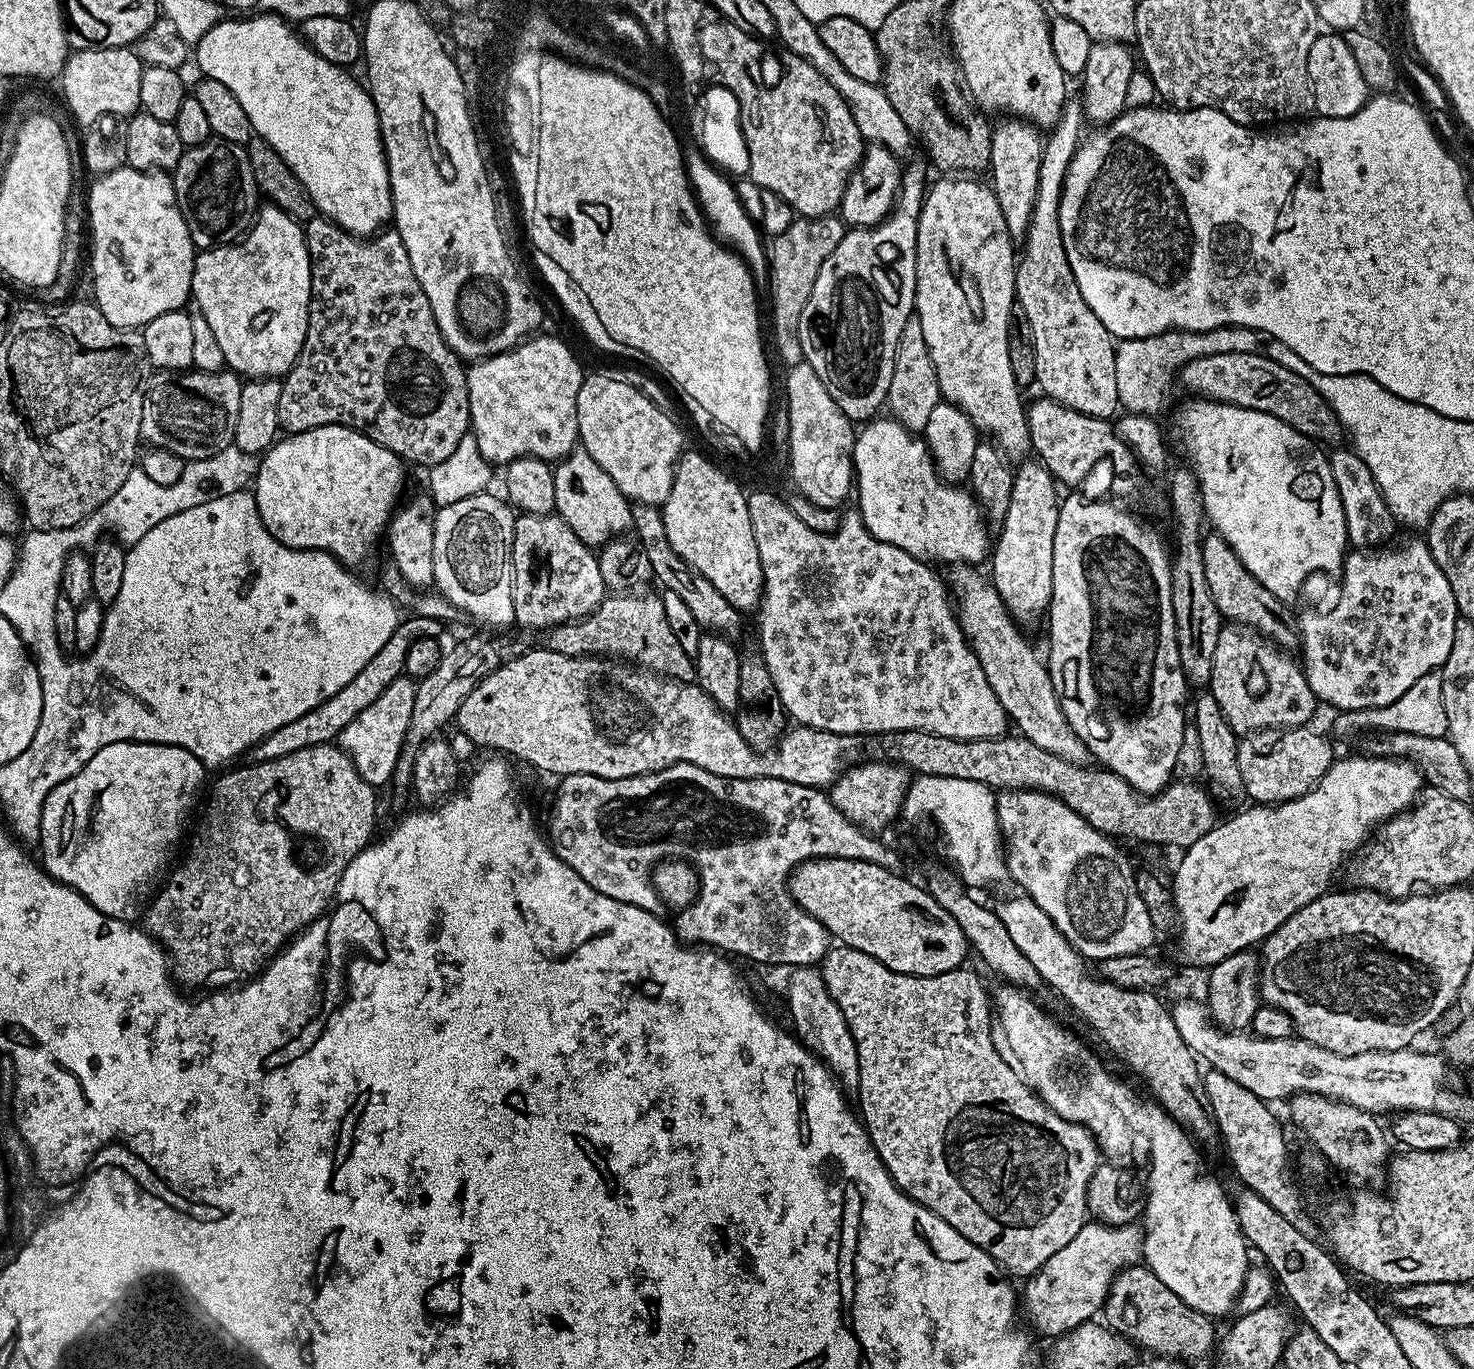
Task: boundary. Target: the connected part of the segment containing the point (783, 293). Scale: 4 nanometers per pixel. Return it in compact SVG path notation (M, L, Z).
M839 215L805 216L793 220L782 234L771 237L767 245L768 282L772 296L772 340L784 366L799 364L804 359L802 342L798 338L798 322L802 322L802 310L810 302L810 290L822 270L822 262L834 254L834 246L842 242L846 225Z

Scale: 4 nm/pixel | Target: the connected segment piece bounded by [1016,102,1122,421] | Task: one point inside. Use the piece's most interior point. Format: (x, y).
(1075, 355)

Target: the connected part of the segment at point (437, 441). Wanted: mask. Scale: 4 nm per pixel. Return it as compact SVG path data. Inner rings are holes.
M319 214L307 221L303 225L303 230L308 253L312 259L312 297L308 307L308 325L304 345L294 366L282 380L282 398L278 398L278 422L281 429L291 434L314 430L318 426L341 424L366 434L366 438L378 442L378 446L386 446L386 450L398 454L400 459L409 465L433 466L449 458L450 454L457 449L463 436L470 432L468 373L460 357L454 350L450 350L450 346L442 338L438 330L438 322L434 322L434 310L430 310L430 302L418 278L414 278L414 266L410 266L410 254L406 254L406 246L402 238L395 230L381 230L376 235L367 238L352 236L345 228L338 227L333 220Z

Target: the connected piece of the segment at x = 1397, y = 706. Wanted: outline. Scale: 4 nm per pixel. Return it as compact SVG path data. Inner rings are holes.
M1438 670L1418 678L1418 681L1390 706L1339 711L1335 716L1337 717L1332 724L1332 730L1340 740L1350 740L1356 735L1359 737L1373 731L1422 734L1423 737L1440 737L1448 733L1446 708L1442 701L1442 676Z

